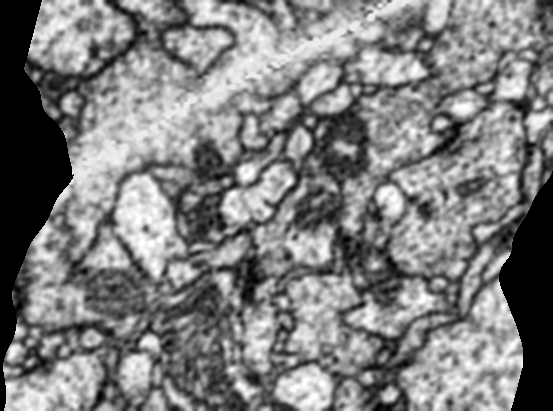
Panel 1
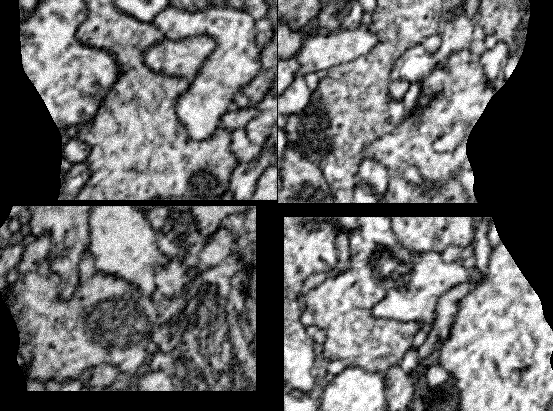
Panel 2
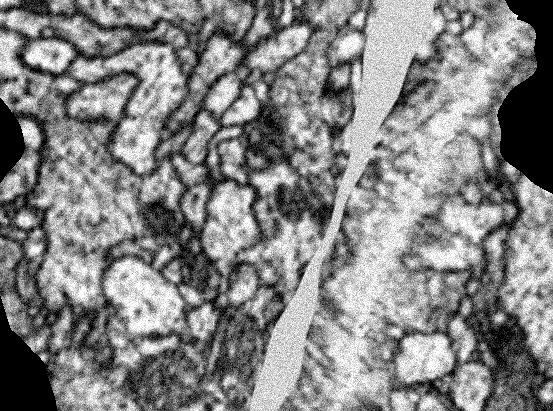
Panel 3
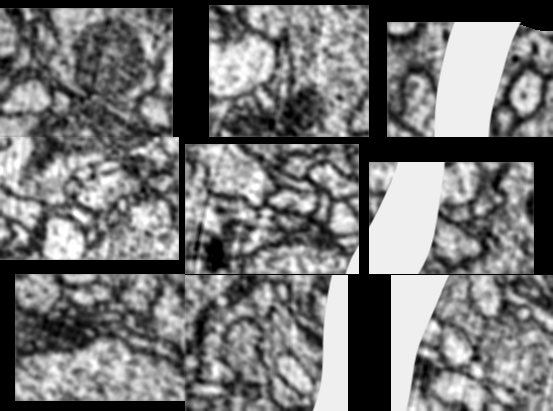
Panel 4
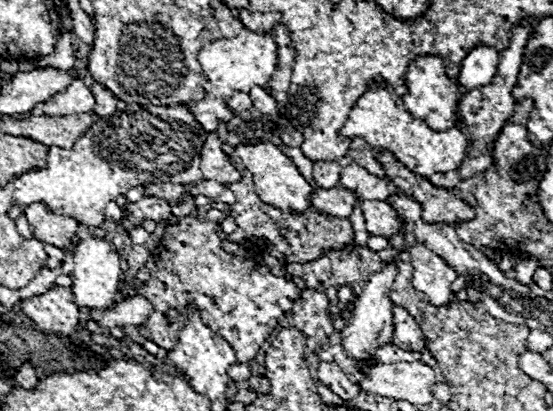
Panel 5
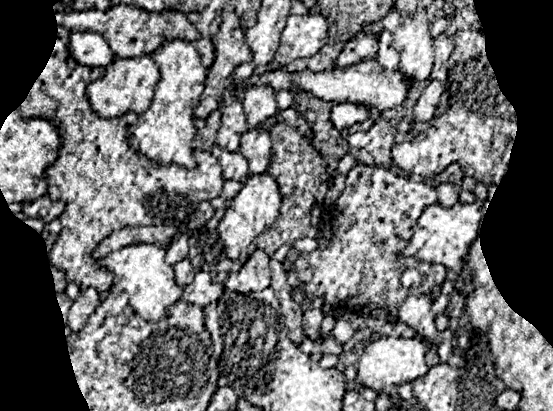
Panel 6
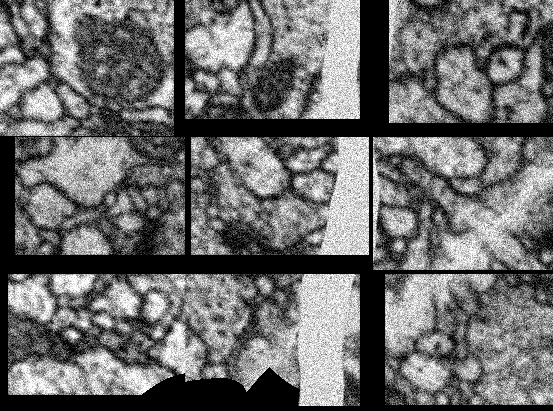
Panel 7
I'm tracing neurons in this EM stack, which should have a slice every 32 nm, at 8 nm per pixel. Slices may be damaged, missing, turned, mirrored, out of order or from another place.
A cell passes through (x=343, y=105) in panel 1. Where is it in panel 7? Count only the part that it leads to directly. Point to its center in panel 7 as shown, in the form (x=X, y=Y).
(x=399, y=224)

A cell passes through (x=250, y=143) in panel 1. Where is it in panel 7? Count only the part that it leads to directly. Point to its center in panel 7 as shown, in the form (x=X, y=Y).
(x=301, y=162)

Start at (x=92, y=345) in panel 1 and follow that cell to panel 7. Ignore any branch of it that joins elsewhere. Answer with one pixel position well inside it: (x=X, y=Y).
(x=39, y=25)

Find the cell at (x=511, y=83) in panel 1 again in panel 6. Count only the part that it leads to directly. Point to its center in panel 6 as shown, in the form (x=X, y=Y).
(x=416, y=51)

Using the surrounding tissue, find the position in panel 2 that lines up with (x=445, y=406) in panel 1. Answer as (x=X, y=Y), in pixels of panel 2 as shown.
(x=492, y=370)

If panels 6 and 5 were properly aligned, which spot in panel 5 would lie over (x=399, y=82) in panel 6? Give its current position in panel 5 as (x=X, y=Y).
(x=362, y=357)

